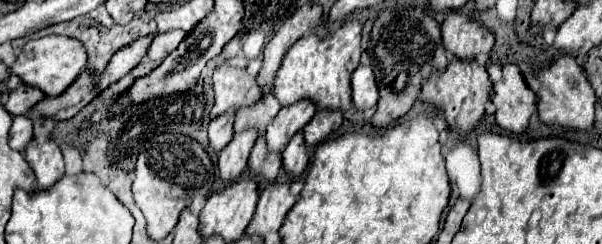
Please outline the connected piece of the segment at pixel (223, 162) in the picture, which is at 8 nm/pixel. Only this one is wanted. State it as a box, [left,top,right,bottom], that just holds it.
[218,130,256,182]

